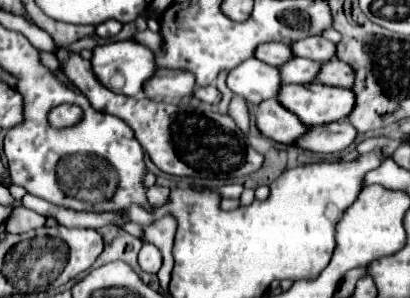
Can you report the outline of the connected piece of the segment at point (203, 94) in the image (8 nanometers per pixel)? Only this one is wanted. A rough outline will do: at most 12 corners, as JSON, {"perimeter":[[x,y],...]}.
{"perimeter":[[196,86],[194,96],[204,102],[218,102],[216,86]]}

